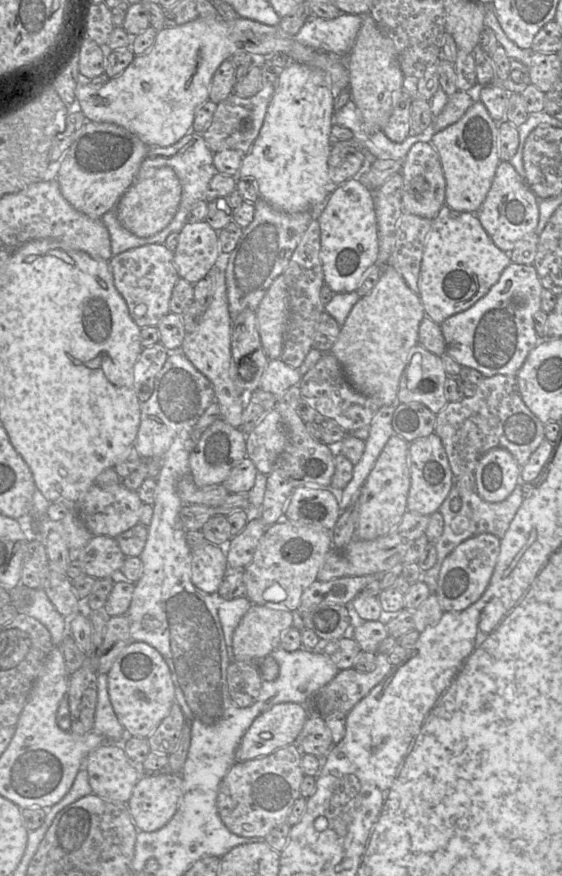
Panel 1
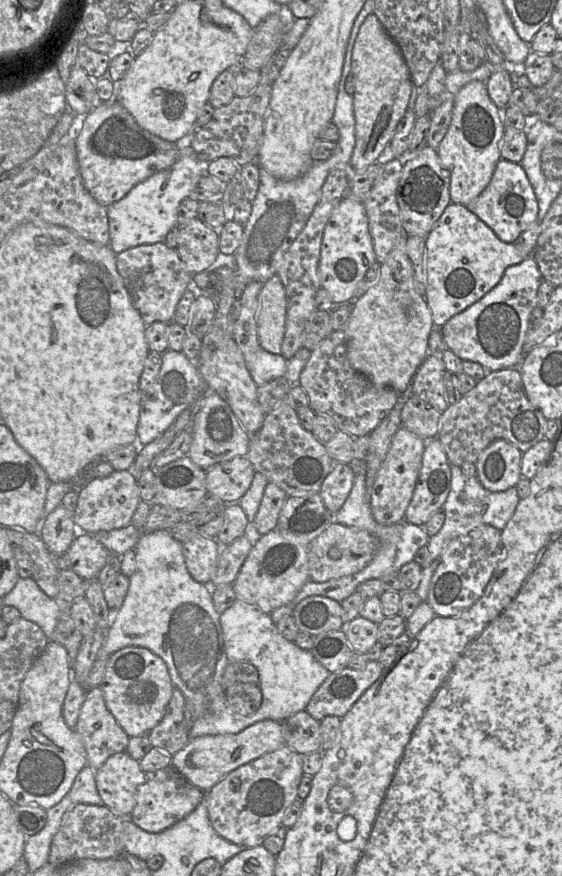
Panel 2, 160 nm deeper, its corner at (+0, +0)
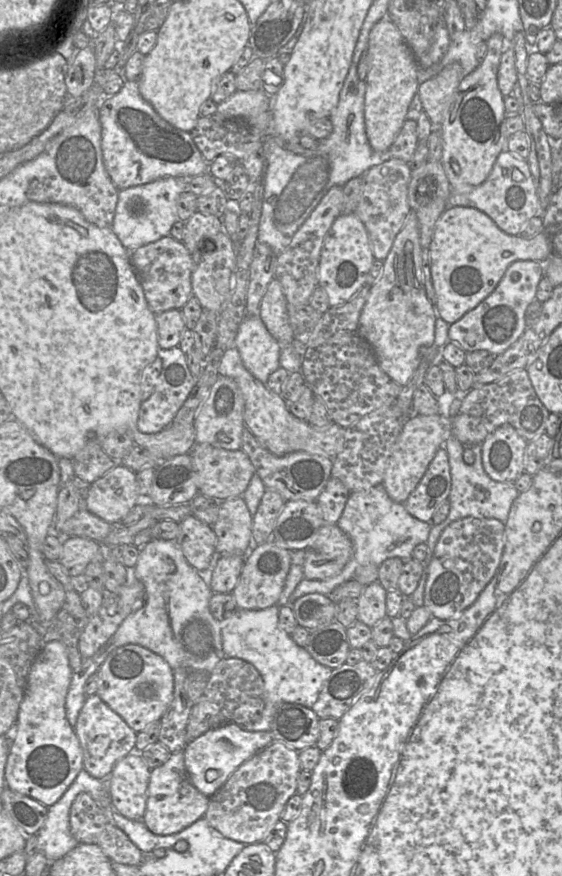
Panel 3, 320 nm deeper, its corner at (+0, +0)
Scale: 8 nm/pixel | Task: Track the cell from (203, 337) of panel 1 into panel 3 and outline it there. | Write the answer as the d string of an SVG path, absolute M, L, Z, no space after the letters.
M236 347L227 349L221 359L219 375L234 379L245 400L244 422L258 441L268 451L276 456L304 451L327 458L334 458L340 451L346 429L336 423L331 426L316 428L309 422L295 417L288 408L285 399L273 391L266 384L255 378L244 366L240 353Z

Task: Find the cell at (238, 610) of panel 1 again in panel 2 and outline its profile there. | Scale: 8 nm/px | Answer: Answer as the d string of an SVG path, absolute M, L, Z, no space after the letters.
M236 600L232 606L220 614L225 653L229 662L246 661L257 669L267 672L268 686L267 703L261 703L262 708L252 716L253 725L256 722L271 719L283 721L289 716L304 711L321 684L330 672L320 664L310 651L297 646L294 641L285 639L272 621L270 614L264 613L258 607Z

